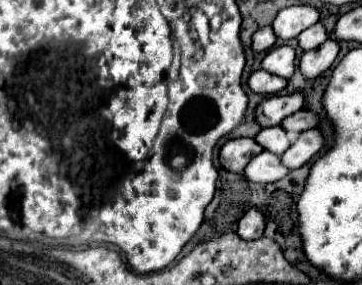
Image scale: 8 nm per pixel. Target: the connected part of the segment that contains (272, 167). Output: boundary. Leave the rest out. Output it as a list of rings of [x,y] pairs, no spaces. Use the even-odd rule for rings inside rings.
[[[265,150],[257,156],[253,156],[251,162],[245,166],[245,178],[249,182],[259,182],[259,184],[277,182],[277,180],[285,178],[285,174],[289,174],[289,170],[285,166],[281,166],[279,156],[269,154]]]

